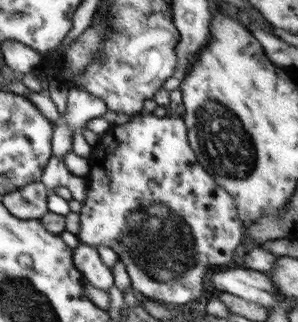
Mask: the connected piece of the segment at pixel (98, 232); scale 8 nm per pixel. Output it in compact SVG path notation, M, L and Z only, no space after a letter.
M140 113L130 122L122 125L110 125L106 132L100 135L99 140L92 146L92 153L89 160L90 171L83 178L86 180L86 199L82 202L82 211L80 211L80 230L78 239L80 242L97 247L106 245L112 251L118 254L118 260L126 267L131 287L133 290L142 293L150 300L159 301L162 304L174 303L174 305L188 305L190 301L196 301L204 294L204 281L207 270L214 268L222 269L235 265L235 252L245 231L244 224L241 223L238 216L235 200L226 192L213 176L207 171L207 168L199 164L196 152L192 151L187 138L187 127L182 117L170 118L168 116L158 117L153 113Z

